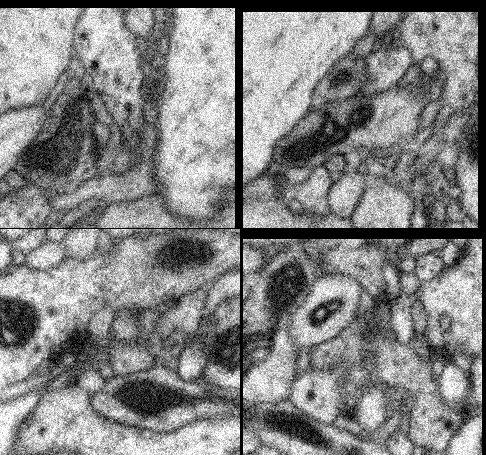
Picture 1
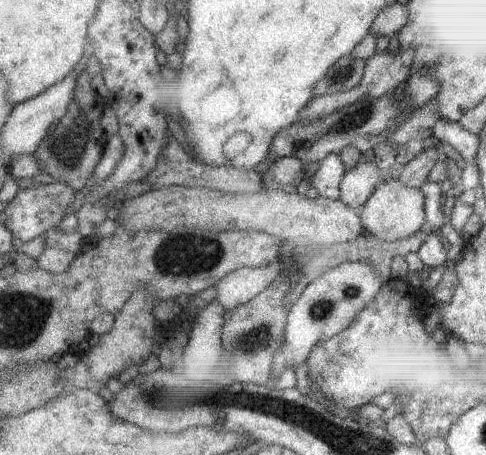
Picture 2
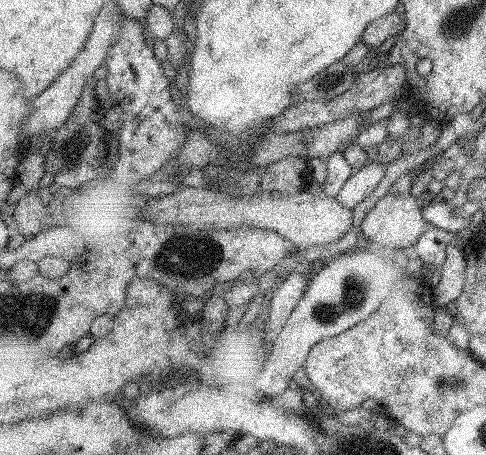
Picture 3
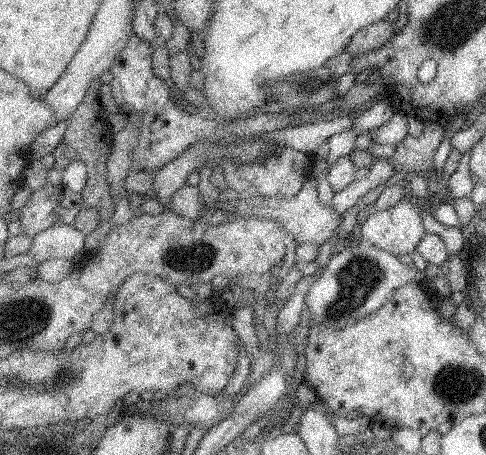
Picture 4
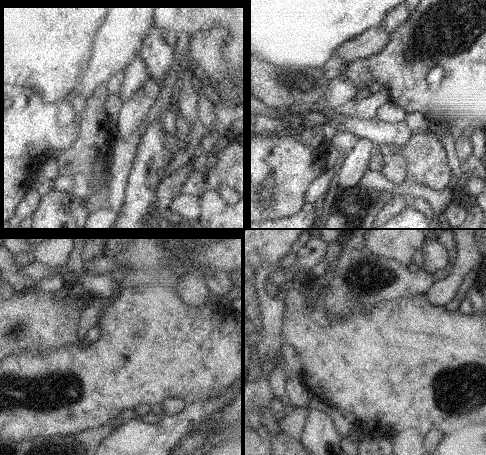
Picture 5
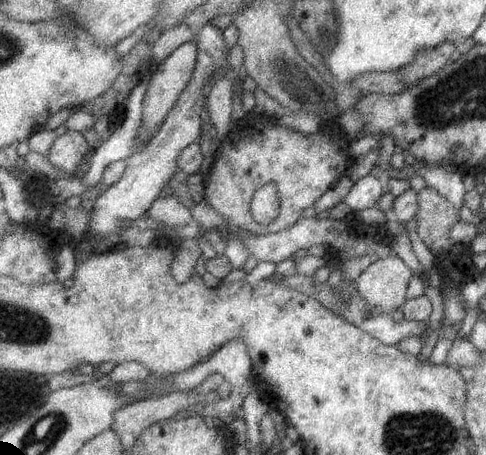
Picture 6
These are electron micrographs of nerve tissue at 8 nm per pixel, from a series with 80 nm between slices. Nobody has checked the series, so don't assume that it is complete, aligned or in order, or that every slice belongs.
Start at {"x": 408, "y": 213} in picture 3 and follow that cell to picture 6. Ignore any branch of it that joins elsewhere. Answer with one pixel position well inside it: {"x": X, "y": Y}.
{"x": 384, "y": 285}

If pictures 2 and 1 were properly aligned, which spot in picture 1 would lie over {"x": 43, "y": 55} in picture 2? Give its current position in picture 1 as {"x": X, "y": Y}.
{"x": 35, "y": 62}

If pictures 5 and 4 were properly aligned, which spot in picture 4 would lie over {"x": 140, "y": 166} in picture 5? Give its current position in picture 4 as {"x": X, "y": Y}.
{"x": 137, "y": 158}

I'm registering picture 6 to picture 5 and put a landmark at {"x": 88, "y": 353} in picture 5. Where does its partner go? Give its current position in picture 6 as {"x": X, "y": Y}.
{"x": 66, "y": 298}

